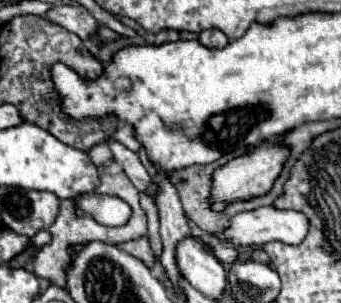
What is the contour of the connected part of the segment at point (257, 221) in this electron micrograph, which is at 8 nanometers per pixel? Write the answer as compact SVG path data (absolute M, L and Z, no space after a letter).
M257 208L239 212L229 220L229 226L215 236L235 246L263 246L269 240L285 244L301 244L307 224L301 212L281 212L277 208Z

